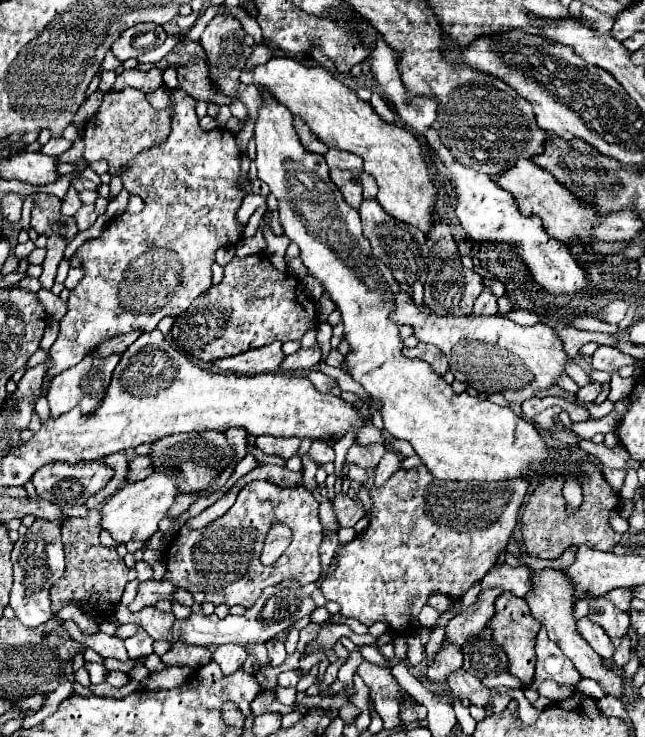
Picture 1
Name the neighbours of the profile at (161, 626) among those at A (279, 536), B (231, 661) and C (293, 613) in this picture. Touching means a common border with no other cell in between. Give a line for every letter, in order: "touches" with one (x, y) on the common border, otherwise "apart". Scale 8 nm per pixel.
A: apart
B: apart
C: touches (171, 630)

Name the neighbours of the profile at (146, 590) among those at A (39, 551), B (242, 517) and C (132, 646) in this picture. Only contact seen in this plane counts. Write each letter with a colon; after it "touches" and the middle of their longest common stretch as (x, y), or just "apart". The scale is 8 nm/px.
A: apart
B: touches (170, 581)
C: apart

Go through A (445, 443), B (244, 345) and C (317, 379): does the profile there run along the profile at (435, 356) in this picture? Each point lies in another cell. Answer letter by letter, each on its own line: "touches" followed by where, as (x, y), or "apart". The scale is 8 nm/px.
A: touches (422, 360)
B: apart
C: apart

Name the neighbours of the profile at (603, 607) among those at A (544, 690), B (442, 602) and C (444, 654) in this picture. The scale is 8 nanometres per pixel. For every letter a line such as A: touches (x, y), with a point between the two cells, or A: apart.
A: apart
B: apart
C: apart

